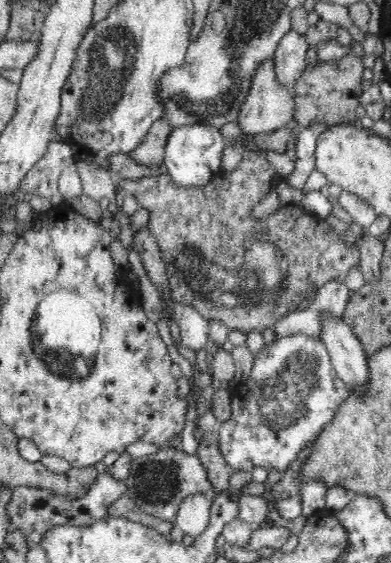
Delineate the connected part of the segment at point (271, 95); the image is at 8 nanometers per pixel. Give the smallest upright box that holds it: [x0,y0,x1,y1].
[238,59,295,136]

